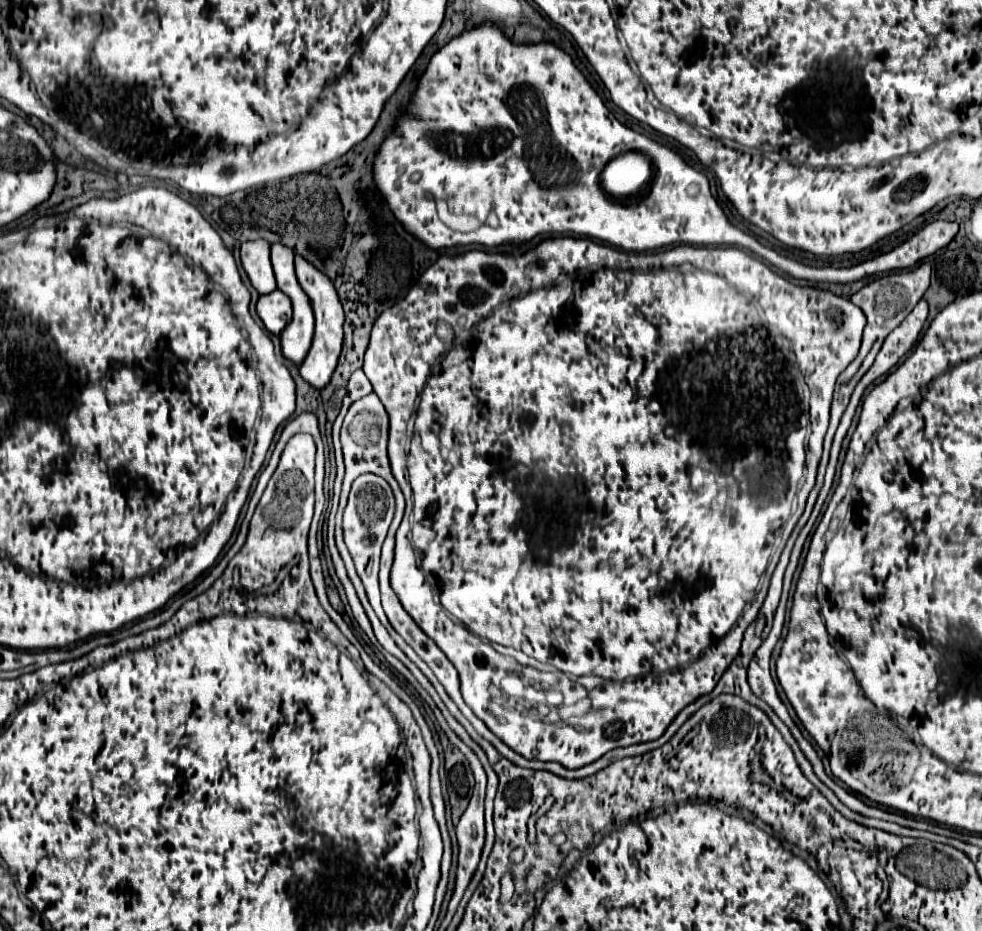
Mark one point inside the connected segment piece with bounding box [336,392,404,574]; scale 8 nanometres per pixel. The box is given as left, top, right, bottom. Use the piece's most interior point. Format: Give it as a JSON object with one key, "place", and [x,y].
{"place":[364,436]}

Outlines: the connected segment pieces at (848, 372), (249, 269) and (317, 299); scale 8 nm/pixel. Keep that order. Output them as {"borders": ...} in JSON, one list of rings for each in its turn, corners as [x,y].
{"borders":[[[[920,264],[918,268],[908,270],[908,272],[892,272],[892,274],[886,274],[886,276],[882,276],[882,278],[876,278],[876,280],[868,282],[860,292],[852,294],[850,300],[852,300],[858,308],[862,308],[862,312],[864,312],[866,318],[868,318],[868,326],[866,326],[866,330],[864,330],[862,348],[860,348],[856,360],[854,360],[854,362],[840,374],[840,378],[838,378],[838,388],[836,388],[836,392],[838,392],[842,386],[846,386],[848,380],[856,374],[856,370],[860,368],[864,356],[870,352],[872,344],[876,342],[876,338],[884,338],[884,334],[890,334],[890,332],[906,318],[906,314],[912,312],[912,308],[914,308],[914,306],[918,304],[918,300],[924,296],[928,284],[930,284],[930,266],[928,266],[928,264]]],[[[266,240],[242,242],[240,260],[252,286],[260,294],[268,294],[276,290],[276,278],[270,264],[270,244]]],[[[294,256],[294,262],[296,262],[298,282],[304,288],[304,292],[308,294],[308,298],[312,302],[314,316],[316,316],[316,332],[314,332],[312,348],[310,348],[308,356],[304,358],[304,362],[300,366],[300,374],[302,374],[302,378],[308,384],[312,384],[314,388],[322,390],[330,382],[330,376],[332,376],[332,372],[334,372],[334,368],[338,364],[338,356],[340,356],[340,350],[342,350],[342,340],[344,340],[344,332],[342,332],[342,326],[344,326],[344,310],[342,310],[338,292],[334,288],[334,282],[328,276],[324,276],[304,256]]]]}

